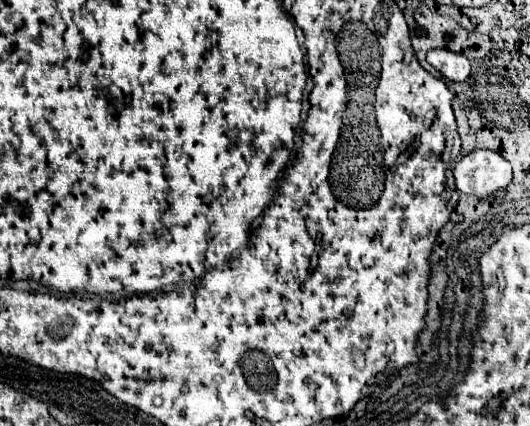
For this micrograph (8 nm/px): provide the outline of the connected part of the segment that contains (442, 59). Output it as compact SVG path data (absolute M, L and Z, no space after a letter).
M431 49L427 53L427 61L445 77L451 81L465 81L471 73L469 59L465 55L459 55L449 49Z

